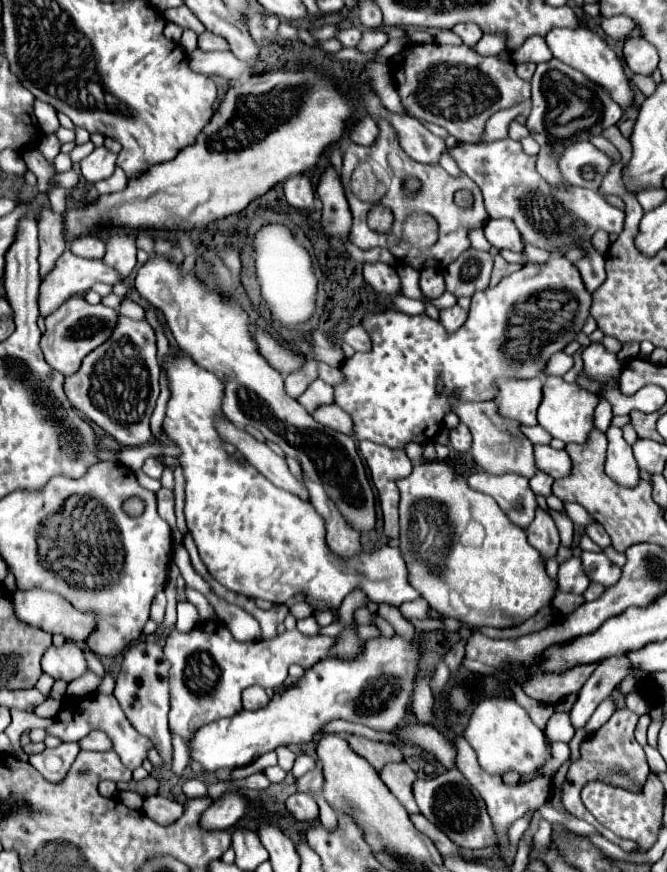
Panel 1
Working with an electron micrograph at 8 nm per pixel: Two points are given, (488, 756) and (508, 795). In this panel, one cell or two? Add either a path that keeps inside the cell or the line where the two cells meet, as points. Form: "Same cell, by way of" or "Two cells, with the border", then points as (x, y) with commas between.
Two cells, with the border (462, 734), (463, 738), (471, 745), (471, 748), (475, 750), (481, 768), (485, 772), (502, 777)

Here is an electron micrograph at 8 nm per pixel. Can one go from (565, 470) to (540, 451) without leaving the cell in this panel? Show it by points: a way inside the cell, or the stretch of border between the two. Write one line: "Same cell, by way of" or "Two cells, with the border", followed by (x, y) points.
Same cell, by way of (552, 460)

